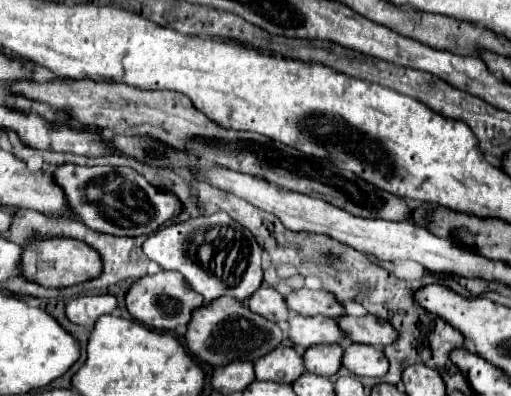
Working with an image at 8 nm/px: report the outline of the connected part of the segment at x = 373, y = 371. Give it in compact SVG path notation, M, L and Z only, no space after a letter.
M364 344L344 346L342 366L348 368L356 376L382 378L384 372L388 372L388 360L386 360L382 348L364 346Z

